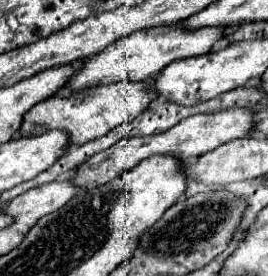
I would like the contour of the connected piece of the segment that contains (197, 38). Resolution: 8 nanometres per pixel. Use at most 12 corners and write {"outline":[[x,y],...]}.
{"outline":[[157,25],[89,57],[67,89],[151,81],[225,27]]}

